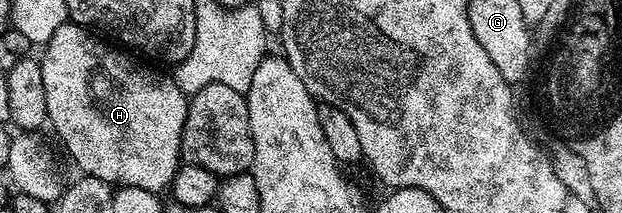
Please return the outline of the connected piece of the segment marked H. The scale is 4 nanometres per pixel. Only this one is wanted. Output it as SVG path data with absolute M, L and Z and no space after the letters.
M67 21L56 29L39 56L42 65L42 85L46 89L48 123L56 130L68 155L81 167L81 172L117 188L137 187L147 191L164 193L172 186L174 173L182 162L180 158L180 134L186 125L189 96L178 89L171 74L151 71L131 59L133 56L100 41L87 28Z

